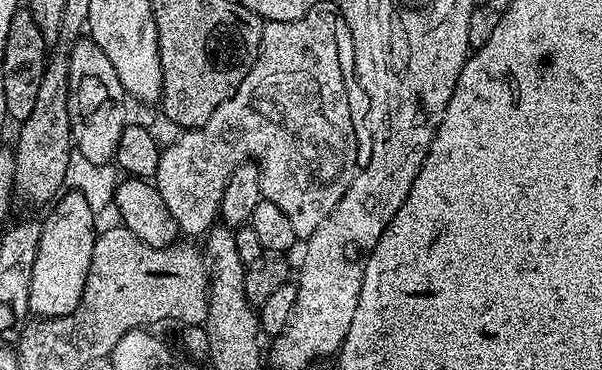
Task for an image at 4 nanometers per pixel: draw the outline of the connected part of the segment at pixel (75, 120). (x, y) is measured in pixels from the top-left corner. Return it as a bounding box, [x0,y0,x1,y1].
[69,39,129,164]

